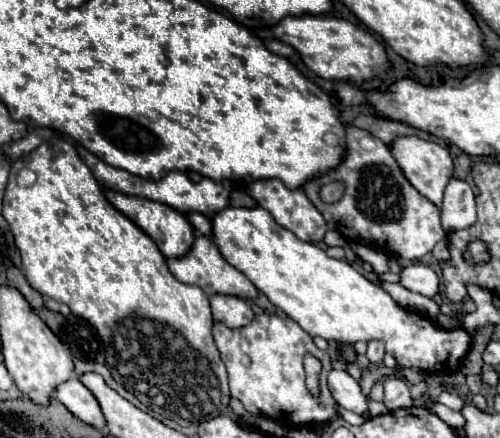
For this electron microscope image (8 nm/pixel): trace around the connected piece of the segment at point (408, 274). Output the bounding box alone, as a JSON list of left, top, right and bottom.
[400,264,440,298]

